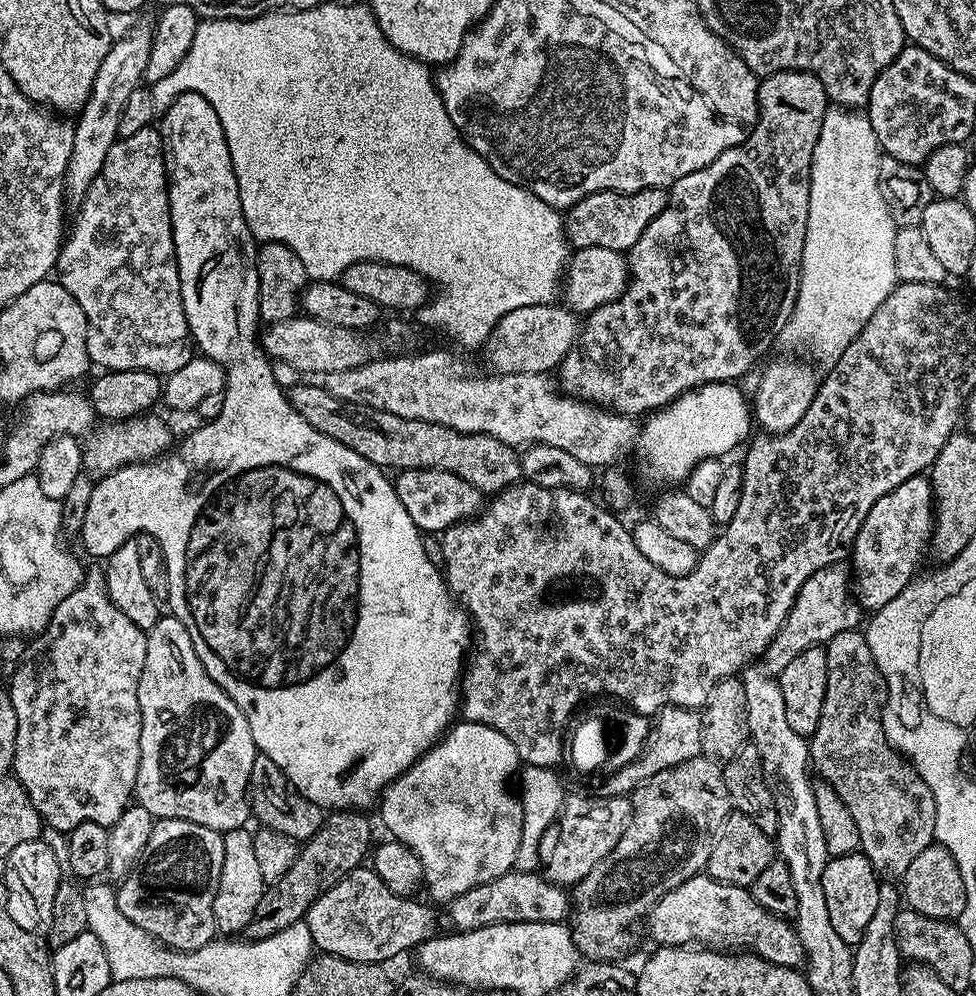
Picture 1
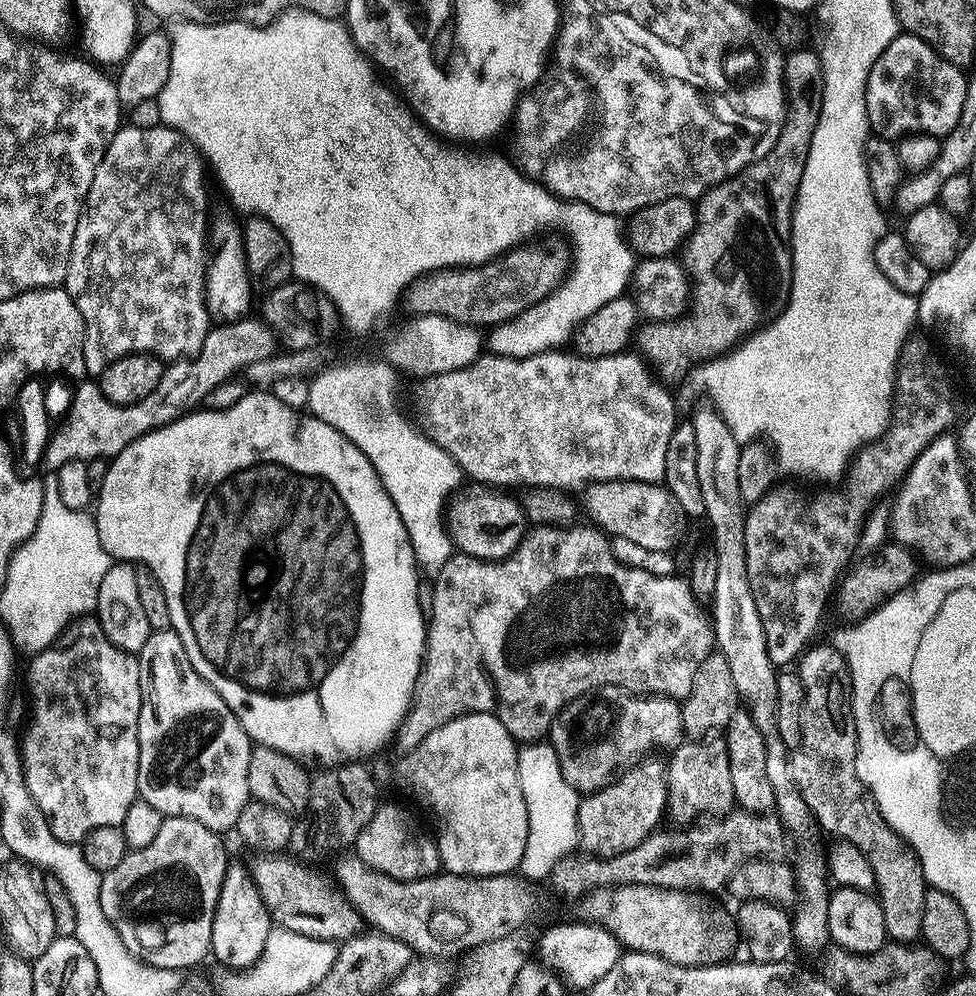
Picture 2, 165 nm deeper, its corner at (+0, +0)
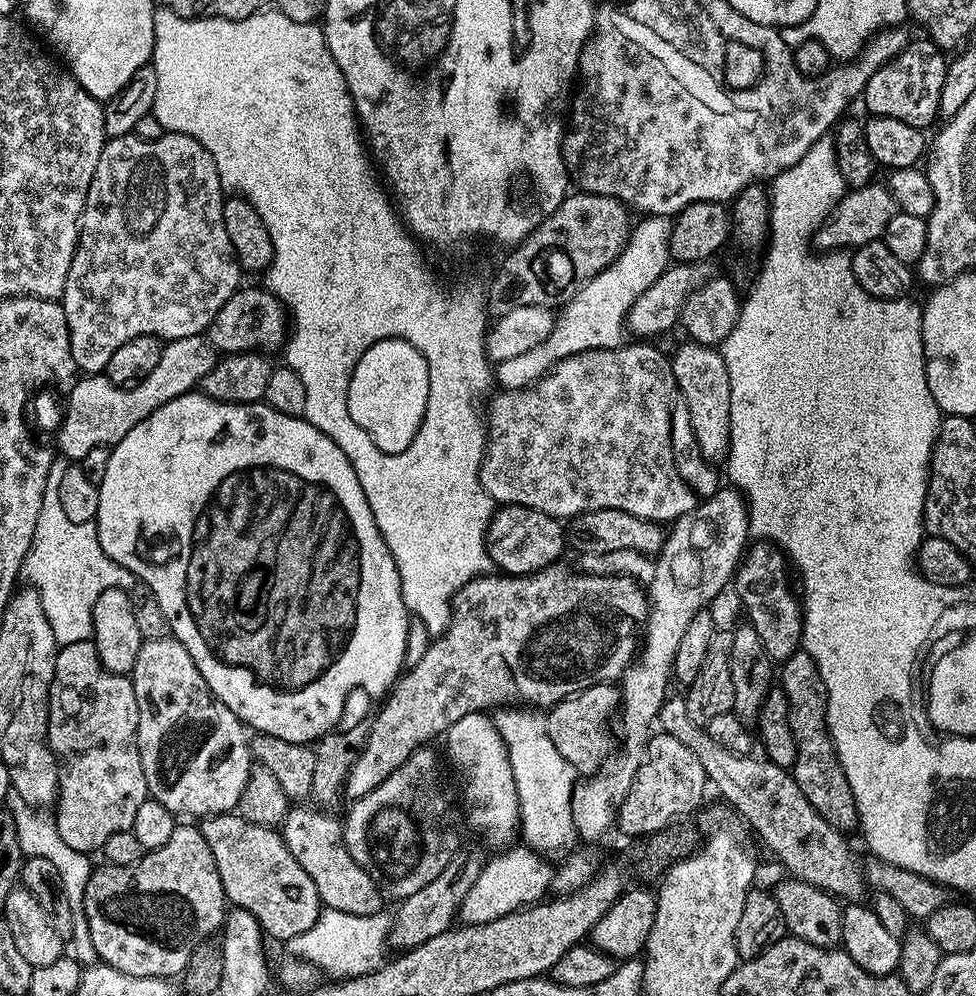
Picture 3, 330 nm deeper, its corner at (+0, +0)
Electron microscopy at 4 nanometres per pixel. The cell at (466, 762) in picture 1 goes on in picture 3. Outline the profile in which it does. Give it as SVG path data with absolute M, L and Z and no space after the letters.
M484 712L466 714L466 718L458 718L448 728L447 740L448 756L464 783L464 808L468 811L469 826L481 832L494 850L511 845L520 828L520 803L514 786L514 770L510 770L508 747L502 734L498 734L495 719Z

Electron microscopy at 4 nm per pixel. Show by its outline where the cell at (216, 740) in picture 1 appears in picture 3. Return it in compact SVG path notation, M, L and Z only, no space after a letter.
M174 638L144 640L138 650L130 679L134 694L138 698L136 737L149 797L162 802L166 810L181 817L184 815L184 818L223 816L231 813L239 805L242 790L246 790L246 782L254 767L250 736L240 717L212 695L194 658L190 658L186 646L182 646Z

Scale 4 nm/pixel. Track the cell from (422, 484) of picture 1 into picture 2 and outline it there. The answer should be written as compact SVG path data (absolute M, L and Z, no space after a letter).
M472 482L469 485L469 488L461 487L447 501L448 535L452 537L455 547L463 555L476 556L480 560L502 560L516 549L525 534L524 509L520 507L519 499L511 500L495 487L485 486L479 482Z

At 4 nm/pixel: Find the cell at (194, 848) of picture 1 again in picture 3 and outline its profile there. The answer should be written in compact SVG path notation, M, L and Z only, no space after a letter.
M192 822L181 823L170 834L166 846L145 851L134 866L114 866L107 862L101 865L93 867L84 891L86 922L97 957L114 970L122 970L122 974L179 977L190 962L190 954L194 954L194 946L209 939L215 933L212 931L223 925L226 915L222 878L218 878L214 854L210 854L210 846L199 827Z

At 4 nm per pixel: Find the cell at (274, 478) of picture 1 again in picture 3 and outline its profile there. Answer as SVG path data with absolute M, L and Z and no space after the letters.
M193 390L185 396L174 398L174 402L166 402L166 406L158 406L158 410L154 410L154 414L150 414L150 418L138 422L138 426L134 426L134 430L130 430L126 434L126 438L122 438L122 442L112 445L111 450L110 462L106 465L106 478L102 478L102 482L98 485L100 497L98 498L98 514L94 521L98 542L102 542L102 550L106 550L106 554L111 560L132 571L133 577L139 583L150 586L150 590L158 598L158 606L162 610L162 614L166 614L166 622L171 635L179 644L186 646L186 650L190 654L190 658L194 658L202 678L206 678L208 689L211 690L212 695L220 699L233 714L240 717L249 729L256 728L252 730L265 736L286 738L286 742L311 745L326 735L327 732L333 731L341 723L341 721L339 722L340 715L344 712L344 703L348 700L348 692L354 691L355 688L365 688L370 695L383 697L391 689L405 667L404 655L408 652L408 620L410 621L408 607L405 606L402 598L398 566L378 530L376 519L370 510L370 502L362 490L362 482L358 482L358 474L354 474L354 466L350 466L350 458L346 458L346 454L342 454L338 445L330 438L326 438L326 434L322 434L322 430L318 430L303 416L282 414L263 402L227 404L221 400L212 400L199 390Z

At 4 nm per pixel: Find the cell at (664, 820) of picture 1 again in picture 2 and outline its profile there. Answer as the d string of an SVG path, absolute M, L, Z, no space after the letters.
M713 738L703 742L681 744L667 757L666 779L668 781L666 812L669 817L672 815L680 823L677 825L688 826L701 818L726 816L733 811L736 804L734 785L730 783L727 739Z

